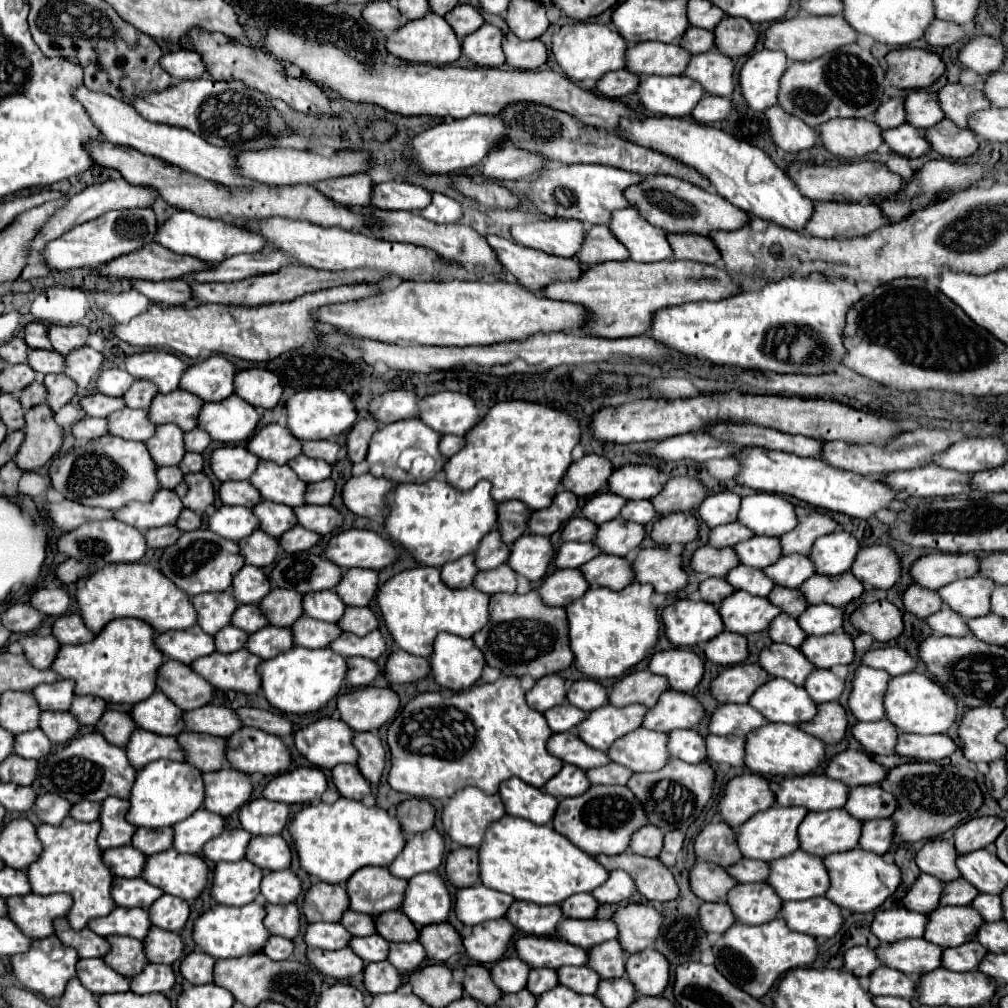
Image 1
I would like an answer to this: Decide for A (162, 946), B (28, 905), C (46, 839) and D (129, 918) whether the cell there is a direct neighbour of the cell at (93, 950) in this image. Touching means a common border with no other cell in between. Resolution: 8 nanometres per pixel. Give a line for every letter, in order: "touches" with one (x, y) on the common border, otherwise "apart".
A: apart
B: touches (53, 923)
C: touches (71, 927)
D: touches (94, 932)

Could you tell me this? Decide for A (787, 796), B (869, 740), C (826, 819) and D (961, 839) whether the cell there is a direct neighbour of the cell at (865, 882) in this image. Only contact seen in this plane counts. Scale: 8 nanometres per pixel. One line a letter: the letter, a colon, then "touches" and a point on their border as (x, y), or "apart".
A: apart
B: apart
C: touches (839, 851)
D: apart

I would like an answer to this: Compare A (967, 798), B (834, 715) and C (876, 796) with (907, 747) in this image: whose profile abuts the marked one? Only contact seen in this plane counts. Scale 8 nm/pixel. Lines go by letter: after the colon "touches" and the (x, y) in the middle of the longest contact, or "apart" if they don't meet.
A: touches (921, 761)
B: apart
C: apart

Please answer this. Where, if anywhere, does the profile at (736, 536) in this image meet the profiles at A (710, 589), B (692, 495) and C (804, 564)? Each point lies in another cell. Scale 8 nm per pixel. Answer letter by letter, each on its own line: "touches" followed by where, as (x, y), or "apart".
A: apart
B: apart
C: apart

